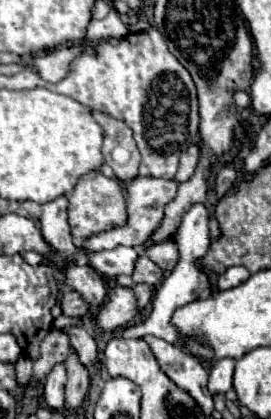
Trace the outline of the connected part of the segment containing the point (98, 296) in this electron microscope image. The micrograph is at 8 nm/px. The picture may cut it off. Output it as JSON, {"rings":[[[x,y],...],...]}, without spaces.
{"rings":[[[68,266],[66,272],[66,284],[70,284],[80,296],[90,302],[92,308],[98,308],[106,302],[106,286],[102,282],[102,276],[96,274],[90,266]]]}

